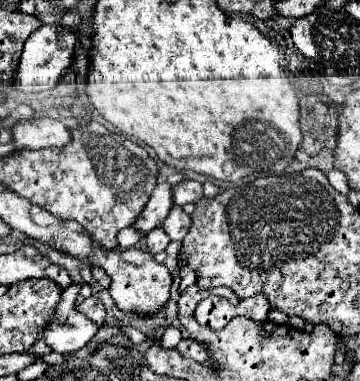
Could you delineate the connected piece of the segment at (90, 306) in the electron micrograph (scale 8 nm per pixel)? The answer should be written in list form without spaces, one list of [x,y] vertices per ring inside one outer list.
[[[89,297],[83,303],[75,305],[79,309],[79,313],[83,313],[85,317],[89,317],[91,321],[95,321],[99,327],[105,323],[105,305],[101,303],[101,299],[97,297]]]

